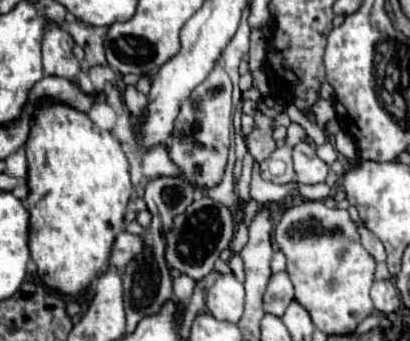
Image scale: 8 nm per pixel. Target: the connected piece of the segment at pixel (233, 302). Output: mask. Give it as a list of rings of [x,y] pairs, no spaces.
[[[220,275],[206,293],[206,305],[218,321],[238,323],[244,313],[244,285],[234,275]]]

